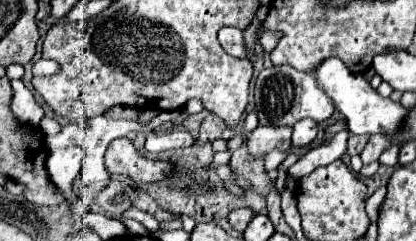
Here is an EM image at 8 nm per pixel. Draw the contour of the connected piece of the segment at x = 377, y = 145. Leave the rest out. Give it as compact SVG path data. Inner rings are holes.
M371 135L367 147L361 153L363 163L371 163L377 161L381 157L381 153L385 151L385 147L389 147L389 139L385 139L385 135Z

